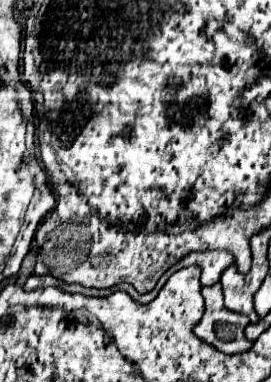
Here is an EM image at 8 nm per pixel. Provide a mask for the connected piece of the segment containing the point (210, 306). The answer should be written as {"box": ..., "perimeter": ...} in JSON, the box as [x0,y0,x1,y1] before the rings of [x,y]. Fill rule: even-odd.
{"box":[193,282,253,354],"perimeter":[[[219,282],[201,290],[205,298],[205,314],[193,328],[195,336],[203,342],[215,346],[223,354],[247,352],[253,344],[245,338],[243,330],[249,324],[249,318],[237,312],[231,312],[223,306],[223,294]]]}

